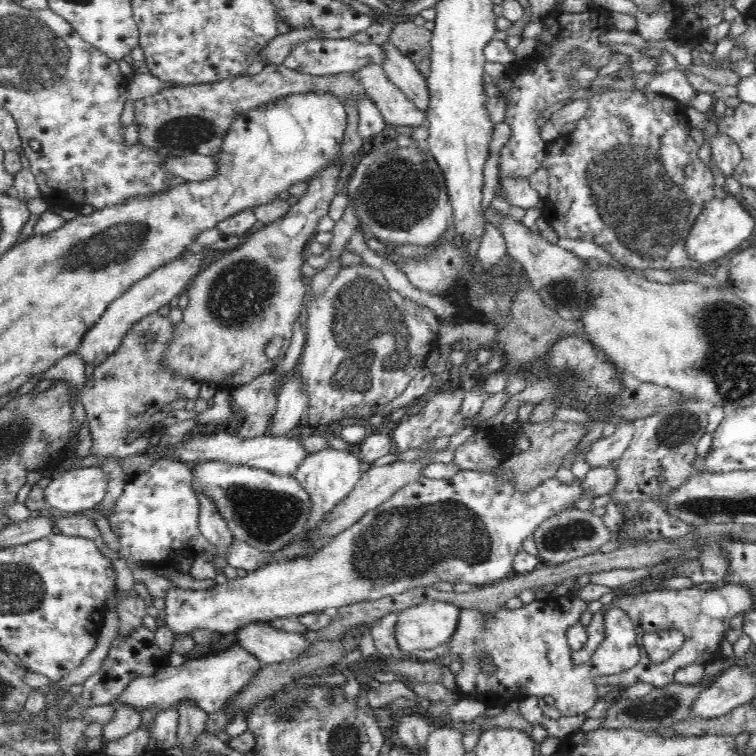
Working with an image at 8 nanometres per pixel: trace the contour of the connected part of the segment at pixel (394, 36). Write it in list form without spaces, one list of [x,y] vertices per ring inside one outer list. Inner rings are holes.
[[[412,20],[395,22],[389,40],[404,56],[419,65],[431,57],[431,36],[433,32],[417,26]]]

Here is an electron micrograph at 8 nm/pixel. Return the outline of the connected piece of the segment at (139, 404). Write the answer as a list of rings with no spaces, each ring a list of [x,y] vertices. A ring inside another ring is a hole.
[[[154,311],[148,313],[148,316],[136,320],[132,326],[128,326],[128,332],[122,338],[122,344],[119,344],[117,350],[114,350],[106,359],[98,366],[95,366],[93,374],[85,382],[79,400],[83,403],[90,423],[90,431],[92,434],[93,444],[91,452],[93,455],[104,456],[106,462],[102,464],[102,469],[110,475],[110,488],[104,500],[96,506],[96,510],[104,515],[108,520],[113,519],[115,515],[115,506],[118,499],[124,494],[124,488],[128,482],[127,476],[124,475],[120,462],[115,459],[120,456],[120,448],[126,446],[125,439],[128,438],[140,424],[148,422],[153,414],[161,412],[165,406],[168,406],[178,396],[185,396],[190,400],[198,398],[199,383],[191,378],[186,378],[183,374],[178,374],[169,366],[163,363],[164,355],[172,344],[172,337],[175,333],[176,324],[170,321],[168,316],[163,316]]]

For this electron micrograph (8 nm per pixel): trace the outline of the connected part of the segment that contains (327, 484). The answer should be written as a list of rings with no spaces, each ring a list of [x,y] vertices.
[[[327,447],[319,452],[308,453],[304,461],[295,473],[296,479],[304,490],[308,492],[313,502],[313,511],[305,530],[316,528],[316,524],[322,520],[322,516],[332,510],[342,498],[348,497],[348,494],[355,490],[356,484],[360,481],[362,473],[361,460],[348,453],[348,450],[335,450]]]

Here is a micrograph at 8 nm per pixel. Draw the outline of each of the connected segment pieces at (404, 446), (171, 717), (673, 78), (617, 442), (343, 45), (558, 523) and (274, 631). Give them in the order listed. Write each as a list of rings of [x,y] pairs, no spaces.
[[[459,388],[451,391],[440,390],[420,411],[400,420],[393,431],[394,436],[392,436],[395,453],[399,454],[410,449],[420,449],[422,445],[441,437],[452,439],[464,430],[466,428],[464,415],[462,415],[464,397],[465,391]]]
[[[176,706],[162,709],[152,721],[149,729],[151,750],[174,748],[178,746],[179,710]]]
[[[673,69],[662,75],[645,72],[634,72],[632,79],[634,87],[640,92],[654,92],[666,95],[684,107],[691,107],[697,96],[696,89],[685,78],[683,69]]]
[[[620,422],[616,433],[609,438],[601,438],[591,446],[585,462],[594,468],[610,468],[624,455],[632,443],[634,434],[639,429],[639,422]]]
[[[308,39],[308,42],[295,46],[287,56],[283,66],[310,77],[326,77],[348,73],[352,74],[369,63],[381,64],[384,59],[382,47],[376,44],[361,44],[350,39]]]
[[[574,507],[564,508],[558,514],[550,516],[538,526],[532,536],[533,547],[537,548],[542,565],[570,562],[595,552],[610,540],[610,531],[599,516],[592,514],[590,510],[579,510]]]
[[[267,622],[241,626],[231,638],[255,654],[263,665],[296,660],[305,655],[312,644],[305,634],[286,632]]]

